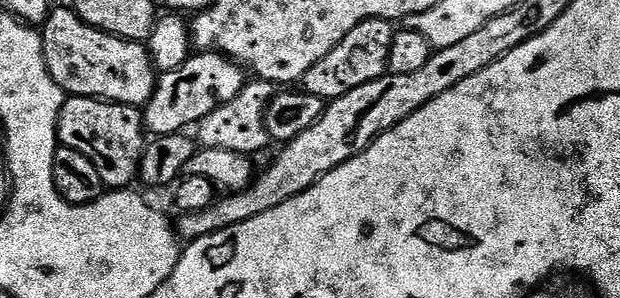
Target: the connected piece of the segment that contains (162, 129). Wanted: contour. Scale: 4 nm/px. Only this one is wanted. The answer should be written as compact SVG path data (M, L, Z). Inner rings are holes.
M199 52L187 59L181 68L166 71L156 81L153 96L148 100L145 109L142 111L143 121L146 129L152 135L178 134L186 131L186 126L194 127L203 117L208 116L214 109L221 108L227 101L238 96L245 85L245 74L236 63L229 58L224 58L222 54L212 54L210 52Z

